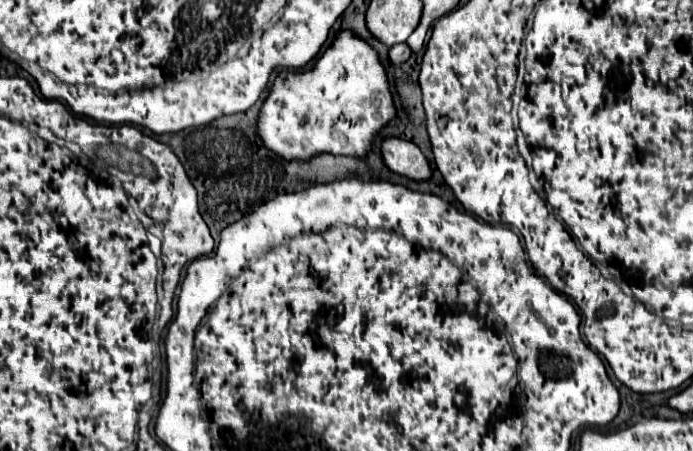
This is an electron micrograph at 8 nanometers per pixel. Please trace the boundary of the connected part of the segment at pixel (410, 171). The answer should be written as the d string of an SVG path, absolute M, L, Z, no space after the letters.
M386 138L382 142L382 158L392 172L412 178L416 182L430 180L432 176L428 158L414 142L400 140L400 138Z

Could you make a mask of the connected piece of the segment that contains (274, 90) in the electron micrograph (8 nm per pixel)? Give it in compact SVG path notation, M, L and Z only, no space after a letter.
M340 30L310 72L280 72L270 88L270 94L260 106L256 118L256 132L266 148L284 160L310 160L320 154L366 158L374 148L374 140L396 118L392 104L392 90L386 66L378 52L352 30Z

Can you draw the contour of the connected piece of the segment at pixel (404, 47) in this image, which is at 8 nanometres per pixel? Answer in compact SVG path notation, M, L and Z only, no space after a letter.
M404 42L404 44L396 44L396 46L392 46L390 48L390 62L392 64L402 64L402 62L406 62L408 58L410 58L410 46Z

